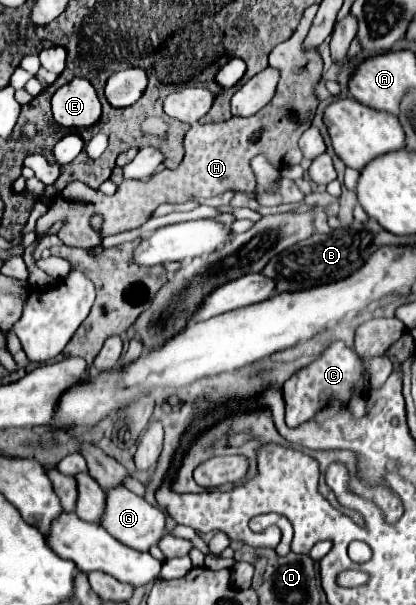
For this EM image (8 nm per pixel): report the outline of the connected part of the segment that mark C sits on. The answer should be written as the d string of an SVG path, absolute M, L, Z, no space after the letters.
M332 341L318 359L296 371L282 387L286 399L286 425L298 427L300 423L314 417L314 413L324 407L332 397L348 399L356 387L356 353L348 349L342 341Z

